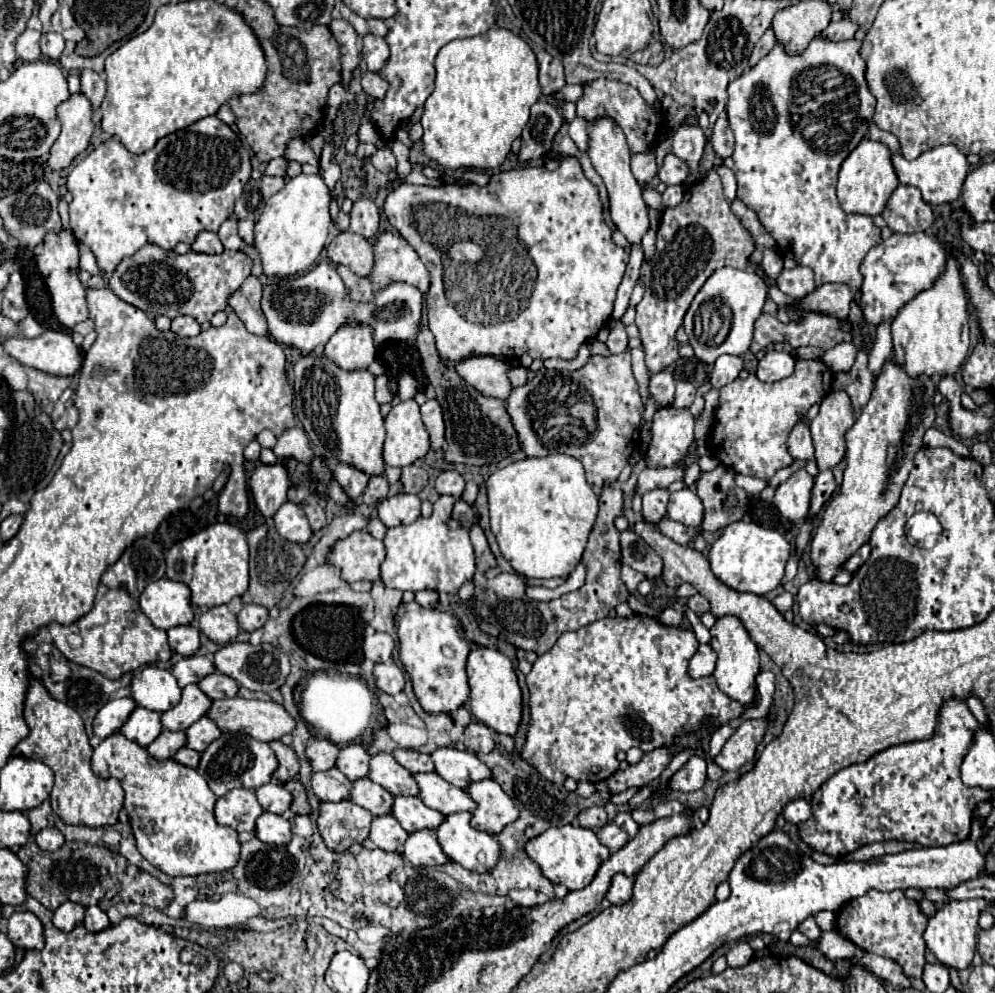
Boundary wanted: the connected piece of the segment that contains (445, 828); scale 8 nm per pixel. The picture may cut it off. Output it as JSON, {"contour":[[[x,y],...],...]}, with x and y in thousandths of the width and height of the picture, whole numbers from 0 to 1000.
{"contour":[[[452,820],[438,836],[440,848],[454,868],[460,868],[468,876],[490,880],[496,876],[503,864],[503,850],[494,840],[480,838],[472,832],[474,820]]]}

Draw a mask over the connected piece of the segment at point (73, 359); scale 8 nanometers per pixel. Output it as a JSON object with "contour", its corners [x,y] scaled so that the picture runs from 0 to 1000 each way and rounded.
{"contour":[[[46,332],[42,338],[34,342],[6,338],[2,350],[20,367],[54,379],[72,379],[82,369],[82,352],[72,344],[70,336],[64,334]]]}

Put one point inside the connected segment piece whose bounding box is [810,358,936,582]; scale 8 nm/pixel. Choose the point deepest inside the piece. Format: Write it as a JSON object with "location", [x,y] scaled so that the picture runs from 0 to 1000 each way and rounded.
{"location":[884,451]}

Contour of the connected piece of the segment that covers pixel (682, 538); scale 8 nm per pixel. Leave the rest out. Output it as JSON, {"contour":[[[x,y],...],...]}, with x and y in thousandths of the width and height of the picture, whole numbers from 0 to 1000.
{"contour":[[[669,522],[667,526],[663,526],[661,532],[663,532],[665,538],[669,538],[671,542],[675,542],[681,548],[693,548],[706,536],[704,532],[691,532],[687,528],[683,528],[683,526],[675,526],[673,522]]]}

